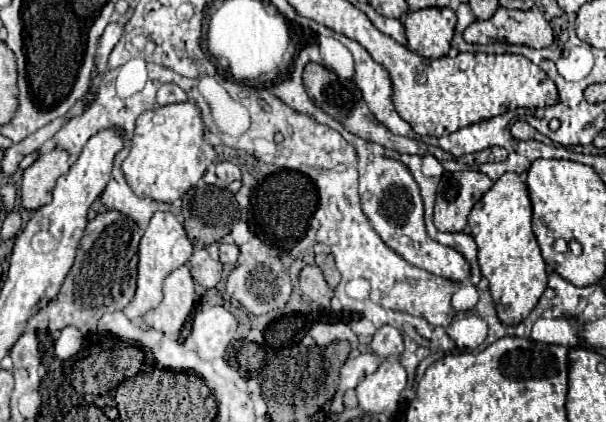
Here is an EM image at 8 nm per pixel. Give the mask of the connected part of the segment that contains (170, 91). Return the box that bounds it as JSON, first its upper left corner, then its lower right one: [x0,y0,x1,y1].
[156,83,186,105]

